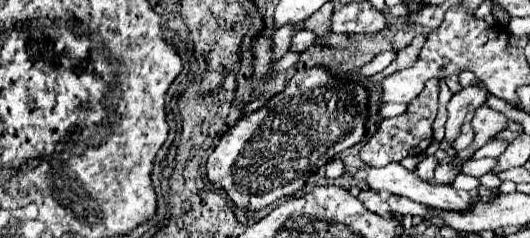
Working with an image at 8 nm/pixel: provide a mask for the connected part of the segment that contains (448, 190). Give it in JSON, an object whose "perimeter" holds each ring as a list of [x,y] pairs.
{"perimeter":[[[390,163],[390,165],[382,167],[382,169],[376,169],[376,167],[360,169],[360,171],[356,173],[356,181],[370,185],[370,189],[374,189],[374,191],[388,189],[388,191],[394,193],[394,195],[410,197],[412,201],[418,201],[418,203],[422,203],[422,205],[430,205],[430,207],[434,207],[434,209],[466,211],[466,209],[470,209],[470,205],[474,205],[474,199],[472,199],[466,191],[456,191],[456,189],[452,189],[450,185],[434,185],[434,183],[422,181],[420,177],[416,177],[414,171],[404,169],[400,163]]]}

